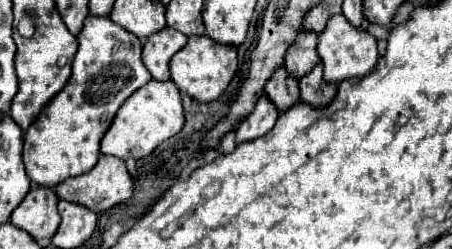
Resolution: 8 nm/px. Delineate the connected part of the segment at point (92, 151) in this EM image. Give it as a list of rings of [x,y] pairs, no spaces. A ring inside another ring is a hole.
[[[88,16],[78,34],[78,52],[66,86],[42,108],[24,134],[24,166],[32,182],[58,186],[70,176],[92,170],[100,156],[100,140],[122,102],[152,80],[142,64],[142,42],[104,16]]]

